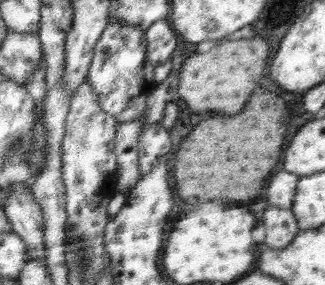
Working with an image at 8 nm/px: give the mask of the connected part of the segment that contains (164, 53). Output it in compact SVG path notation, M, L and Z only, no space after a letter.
M165 19L156 20L148 26L145 32L146 58L154 68L167 62L167 58L177 50L179 38Z

